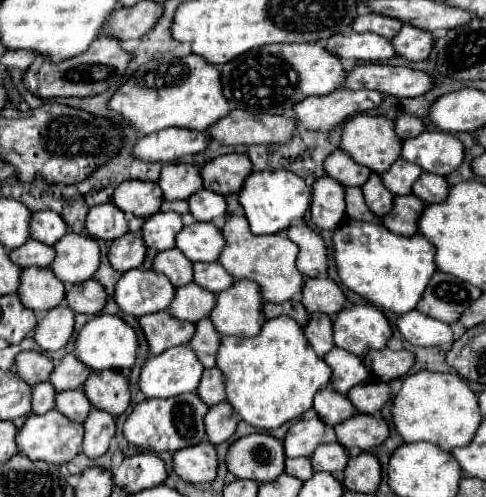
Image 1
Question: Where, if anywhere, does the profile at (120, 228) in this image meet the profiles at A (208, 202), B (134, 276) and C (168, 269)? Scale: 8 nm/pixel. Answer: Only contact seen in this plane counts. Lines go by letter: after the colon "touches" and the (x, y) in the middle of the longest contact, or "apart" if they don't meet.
A: apart
B: apart
C: apart

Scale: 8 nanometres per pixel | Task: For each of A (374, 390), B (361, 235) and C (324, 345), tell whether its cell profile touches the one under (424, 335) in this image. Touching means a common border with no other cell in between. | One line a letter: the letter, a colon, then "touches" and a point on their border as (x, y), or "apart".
A: apart
B: touches (407, 312)
C: apart

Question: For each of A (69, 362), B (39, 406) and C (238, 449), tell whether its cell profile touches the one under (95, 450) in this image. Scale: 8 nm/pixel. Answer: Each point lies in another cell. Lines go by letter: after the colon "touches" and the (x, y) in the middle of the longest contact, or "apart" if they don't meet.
A: apart
B: apart
C: apart

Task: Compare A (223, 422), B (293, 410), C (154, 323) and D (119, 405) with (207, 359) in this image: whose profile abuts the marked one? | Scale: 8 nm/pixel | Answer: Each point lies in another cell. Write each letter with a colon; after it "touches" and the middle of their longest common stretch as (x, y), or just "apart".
A: apart
B: touches (217, 350)
C: touches (193, 333)
D: apart

